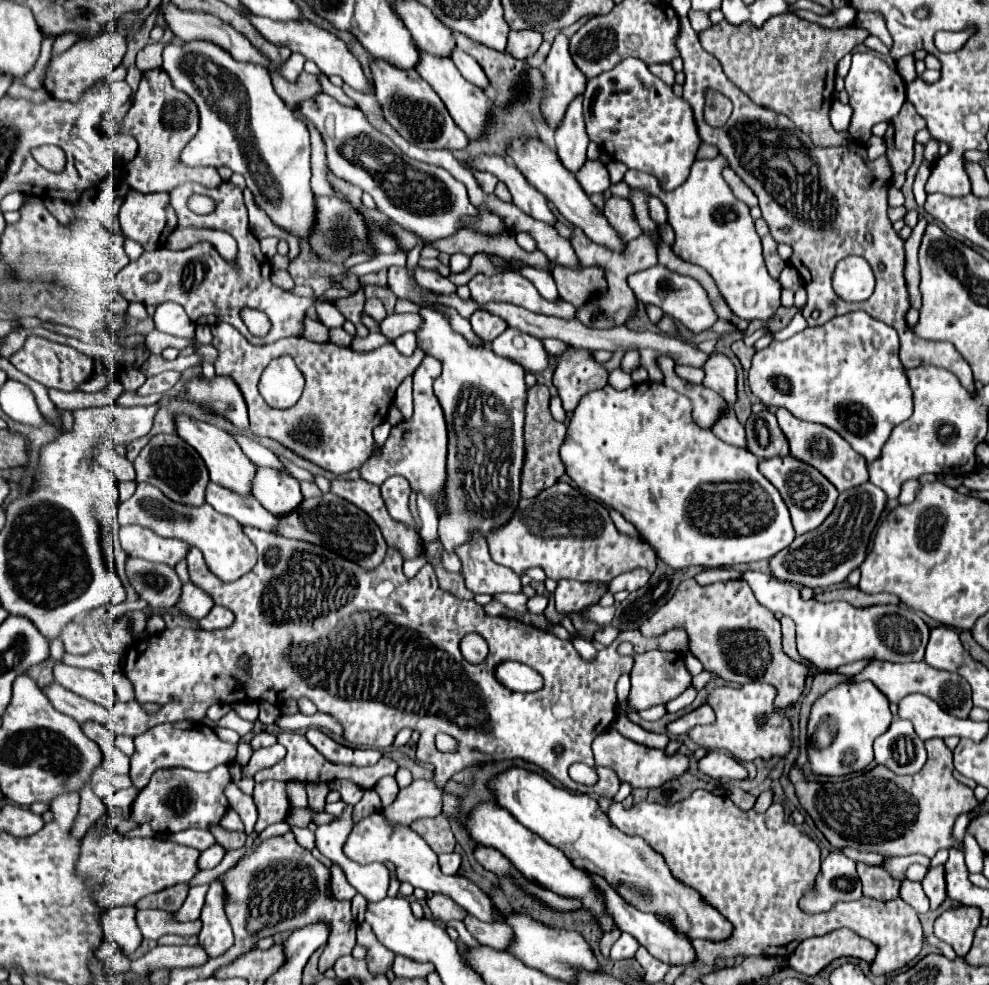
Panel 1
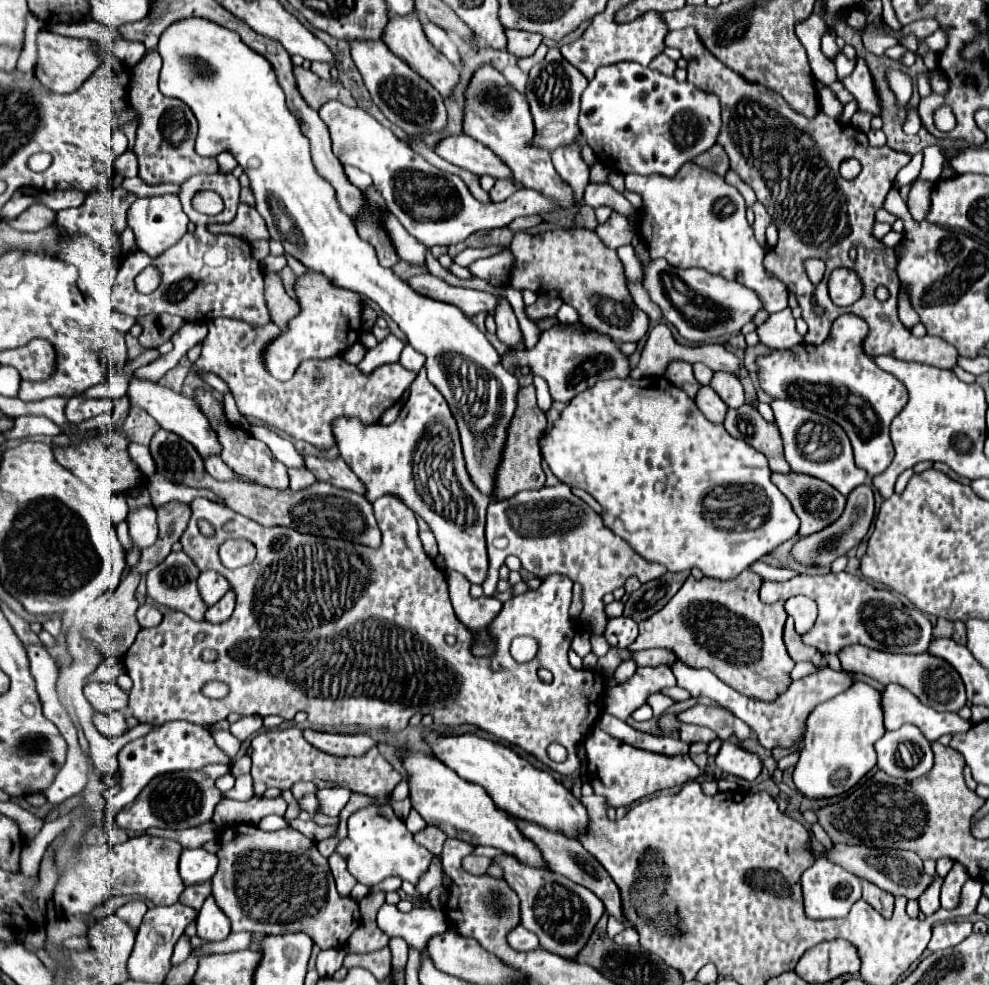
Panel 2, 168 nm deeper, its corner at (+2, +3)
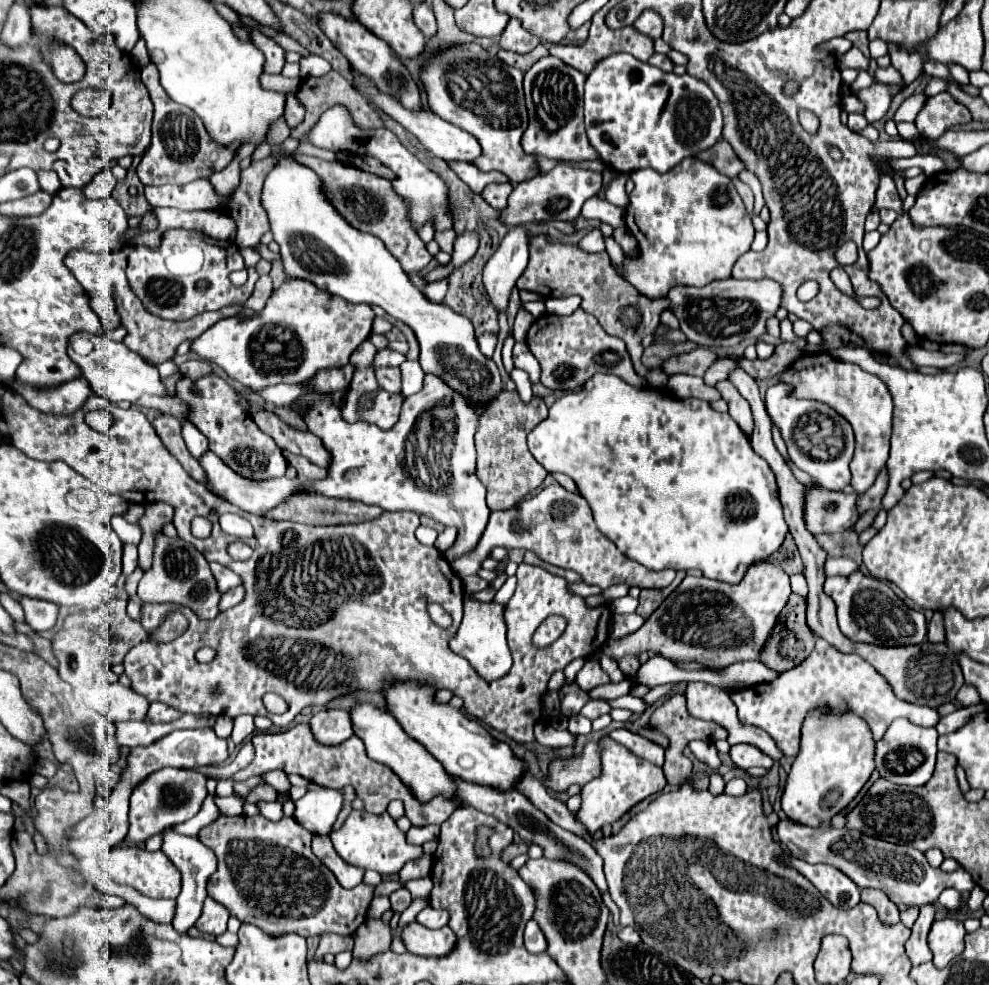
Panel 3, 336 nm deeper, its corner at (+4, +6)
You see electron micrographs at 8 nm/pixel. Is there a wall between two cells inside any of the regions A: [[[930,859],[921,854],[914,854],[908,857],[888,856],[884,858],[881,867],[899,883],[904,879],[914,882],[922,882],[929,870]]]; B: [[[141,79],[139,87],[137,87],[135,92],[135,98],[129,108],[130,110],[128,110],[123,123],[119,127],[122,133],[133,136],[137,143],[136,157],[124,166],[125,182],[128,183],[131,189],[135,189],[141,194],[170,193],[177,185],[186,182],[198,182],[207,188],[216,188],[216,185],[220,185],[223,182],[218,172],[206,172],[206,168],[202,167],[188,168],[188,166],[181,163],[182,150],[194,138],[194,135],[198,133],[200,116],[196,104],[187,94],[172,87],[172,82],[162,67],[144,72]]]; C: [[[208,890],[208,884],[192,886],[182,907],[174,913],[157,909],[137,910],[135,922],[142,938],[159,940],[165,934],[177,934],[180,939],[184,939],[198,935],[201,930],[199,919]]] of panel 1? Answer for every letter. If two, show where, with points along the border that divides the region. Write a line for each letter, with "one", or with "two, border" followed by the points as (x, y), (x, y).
A: two, border (928, 865), (913, 863), (906, 870), (906, 877)
B: one
C: two, border (173, 913), (171, 917), (176, 922), (191, 922), (198, 919)

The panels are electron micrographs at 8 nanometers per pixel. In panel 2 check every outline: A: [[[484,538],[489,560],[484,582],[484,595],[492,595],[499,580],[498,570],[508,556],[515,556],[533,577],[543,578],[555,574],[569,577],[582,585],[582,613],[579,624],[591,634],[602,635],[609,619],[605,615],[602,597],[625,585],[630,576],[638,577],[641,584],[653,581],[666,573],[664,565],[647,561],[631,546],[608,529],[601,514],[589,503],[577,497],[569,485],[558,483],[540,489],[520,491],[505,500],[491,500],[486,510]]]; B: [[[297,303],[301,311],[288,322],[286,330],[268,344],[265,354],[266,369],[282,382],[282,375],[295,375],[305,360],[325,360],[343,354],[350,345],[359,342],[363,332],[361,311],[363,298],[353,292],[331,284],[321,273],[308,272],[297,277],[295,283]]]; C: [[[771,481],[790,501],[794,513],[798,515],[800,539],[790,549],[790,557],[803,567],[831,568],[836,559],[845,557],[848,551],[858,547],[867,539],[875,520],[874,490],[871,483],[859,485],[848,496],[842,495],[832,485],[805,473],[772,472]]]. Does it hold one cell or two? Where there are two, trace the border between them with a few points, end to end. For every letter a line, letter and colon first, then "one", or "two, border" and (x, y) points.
A: one
B: one
C: two, border (847, 496), (845, 504), (835, 520), (824, 528), (801, 537)

